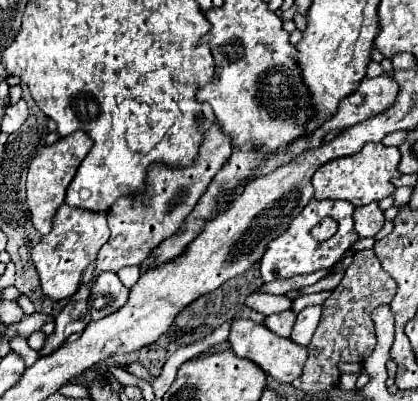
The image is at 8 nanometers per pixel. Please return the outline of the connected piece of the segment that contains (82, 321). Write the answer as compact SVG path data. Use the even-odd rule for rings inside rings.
M82 285L70 299L70 303L60 311L60 315L54 319L54 333L46 337L44 347L38 351L40 357L48 355L48 351L56 351L58 347L64 345L68 335L84 329L92 319L88 315L88 293L90 285Z

